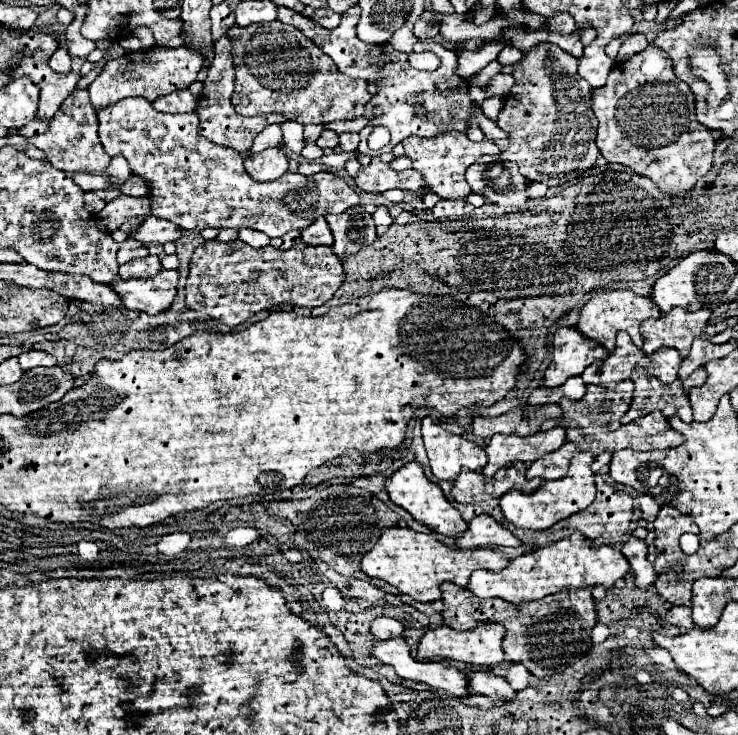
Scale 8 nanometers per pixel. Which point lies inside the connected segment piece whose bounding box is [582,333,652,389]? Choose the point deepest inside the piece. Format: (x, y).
(625, 358)

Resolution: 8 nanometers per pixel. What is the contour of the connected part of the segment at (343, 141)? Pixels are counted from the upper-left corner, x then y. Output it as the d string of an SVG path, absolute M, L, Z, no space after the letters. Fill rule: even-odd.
M342 133L340 135L340 145L344 151L356 151L360 143L360 135L358 133Z

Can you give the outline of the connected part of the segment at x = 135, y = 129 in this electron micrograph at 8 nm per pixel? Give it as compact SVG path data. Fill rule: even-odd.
M126 97L118 103L110 103L110 107L104 107L98 111L98 135L102 141L104 151L114 157L122 155L132 173L144 177L150 185L150 199L152 199L152 215L172 221L182 229L192 232L201 232L204 227L250 227L256 231L266 233L268 237L282 237L290 229L302 229L314 223L314 219L322 217L324 213L342 213L348 207L354 207L360 203L360 195L354 187L350 187L340 175L320 171L316 175L304 177L300 173L284 173L276 181L258 183L254 181L242 165L242 155L230 147L222 147L216 143L210 143L206 137L198 135L198 115L182 113L182 115L170 115L154 111L150 101L142 97Z

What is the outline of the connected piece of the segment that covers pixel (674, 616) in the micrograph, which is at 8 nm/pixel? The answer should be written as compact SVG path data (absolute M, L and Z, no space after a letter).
M686 605L672 607L672 609L668 611L666 619L668 619L668 623L670 623L670 625L678 625L678 627L684 627L684 629L692 629L692 627L694 627L690 607L686 607Z

